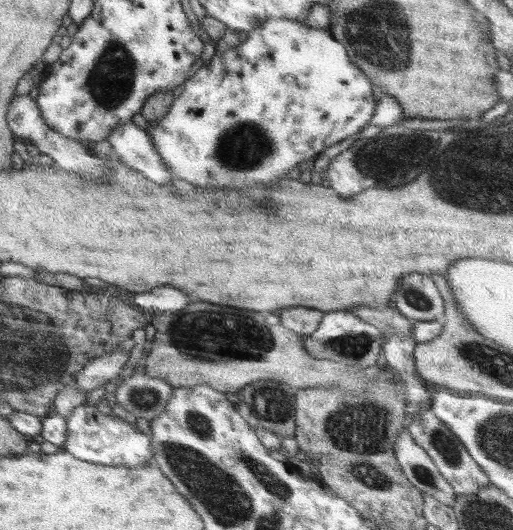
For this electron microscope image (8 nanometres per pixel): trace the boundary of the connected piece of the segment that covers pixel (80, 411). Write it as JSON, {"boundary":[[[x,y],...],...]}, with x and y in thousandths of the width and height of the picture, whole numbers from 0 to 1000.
{"boundary":[[[170,762],[150,766],[138,775],[131,791],[133,815],[129,815],[129,834],[121,845],[144,862],[203,879],[269,879],[304,877],[296,868],[296,840],[292,828],[273,815],[267,804],[250,800],[246,792],[220,785],[218,781],[199,781],[187,764]]]}

